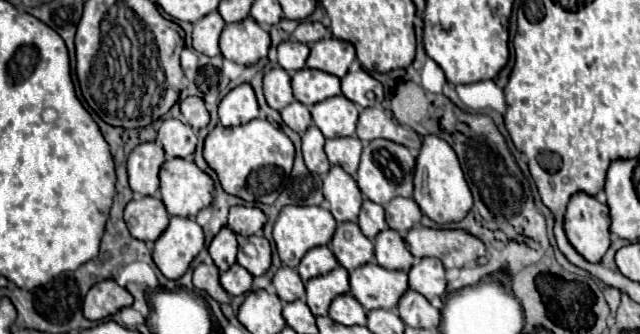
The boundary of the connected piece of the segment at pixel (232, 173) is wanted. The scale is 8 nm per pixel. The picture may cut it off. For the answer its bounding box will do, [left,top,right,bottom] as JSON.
[203,118,295,204]

